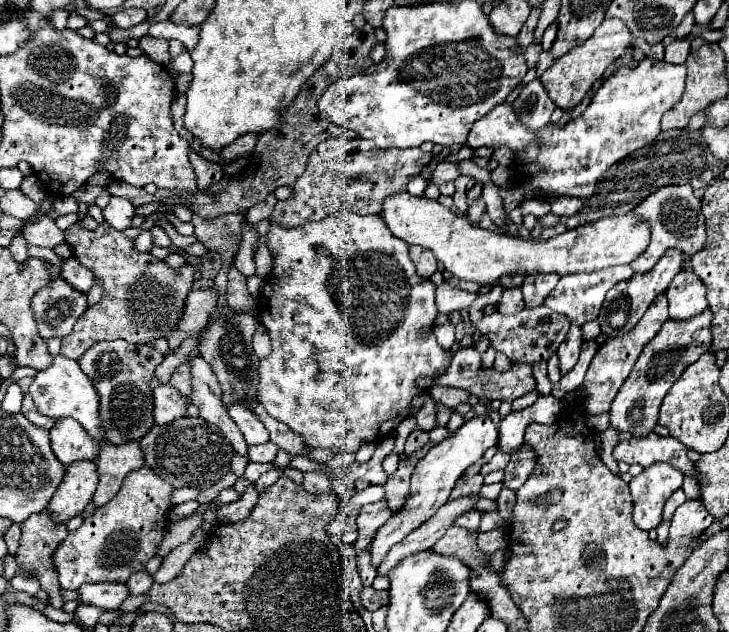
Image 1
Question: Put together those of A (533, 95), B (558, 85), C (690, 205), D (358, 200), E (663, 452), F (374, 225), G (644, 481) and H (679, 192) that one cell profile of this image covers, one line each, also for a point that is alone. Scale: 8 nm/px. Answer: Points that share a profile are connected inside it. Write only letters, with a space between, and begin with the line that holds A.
A
B
C H
D
E
F
G

